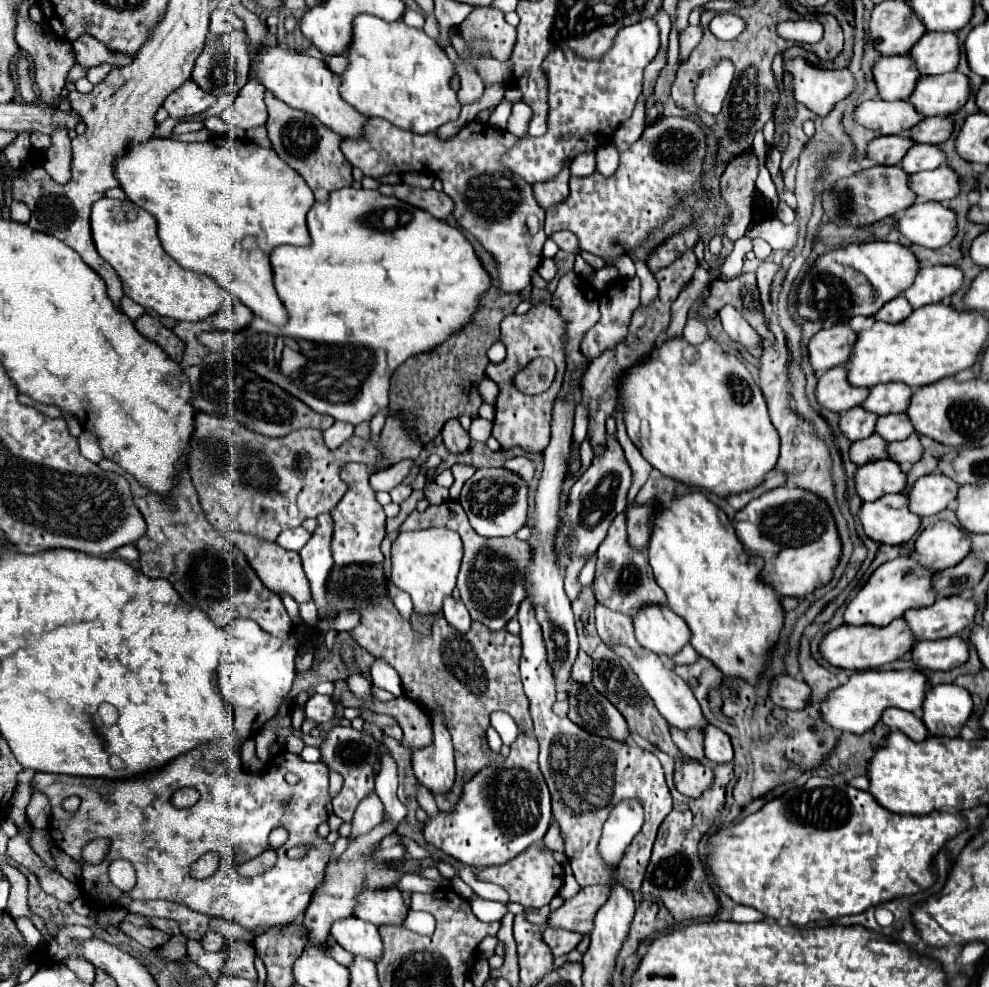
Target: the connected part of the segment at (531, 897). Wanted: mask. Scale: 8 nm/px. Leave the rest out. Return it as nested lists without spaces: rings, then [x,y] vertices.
[[[543,841],[533,843],[531,847],[527,847],[527,851],[523,851],[523,855],[517,855],[509,863],[475,871],[475,877],[479,881],[491,881],[491,883],[503,885],[509,891],[511,901],[517,901],[525,905],[527,909],[541,909],[543,905],[549,905],[549,901],[559,893],[563,885],[563,875],[565,873],[563,873],[561,863],[555,861],[553,851]]]

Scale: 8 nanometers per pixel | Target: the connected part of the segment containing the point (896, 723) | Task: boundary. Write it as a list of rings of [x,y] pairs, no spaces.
[[[895,707],[885,709],[881,721],[883,721],[889,729],[897,729],[897,731],[905,733],[905,735],[911,737],[913,741],[923,741],[923,739],[929,735],[929,733],[927,733],[927,727],[921,723],[921,719],[915,717],[915,715],[909,713],[909,711],[903,711],[903,709],[895,709]]]

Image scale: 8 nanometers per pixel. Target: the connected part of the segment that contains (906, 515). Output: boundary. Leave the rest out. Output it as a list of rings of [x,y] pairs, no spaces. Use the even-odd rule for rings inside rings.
[[[883,495],[877,501],[863,503],[859,521],[869,539],[881,545],[907,543],[919,529],[919,517],[907,509],[907,495]]]

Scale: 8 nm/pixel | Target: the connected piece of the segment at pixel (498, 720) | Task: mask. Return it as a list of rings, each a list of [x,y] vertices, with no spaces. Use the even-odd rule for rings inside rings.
[[[493,713],[491,715],[491,725],[501,735],[501,739],[503,739],[505,745],[511,745],[511,741],[519,735],[517,723],[507,713]]]

